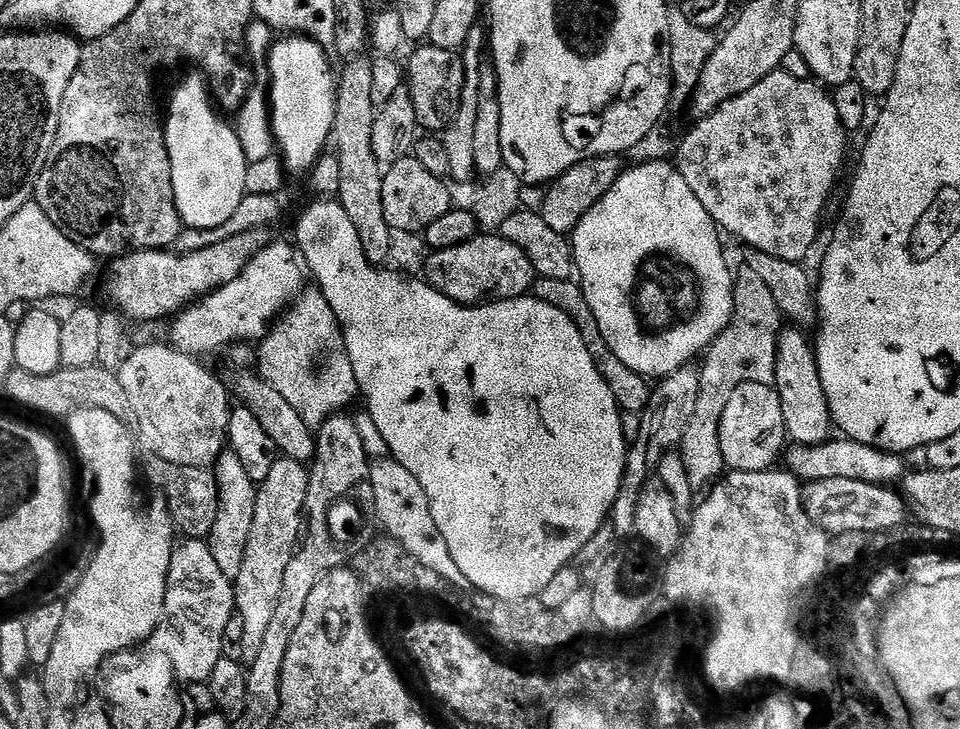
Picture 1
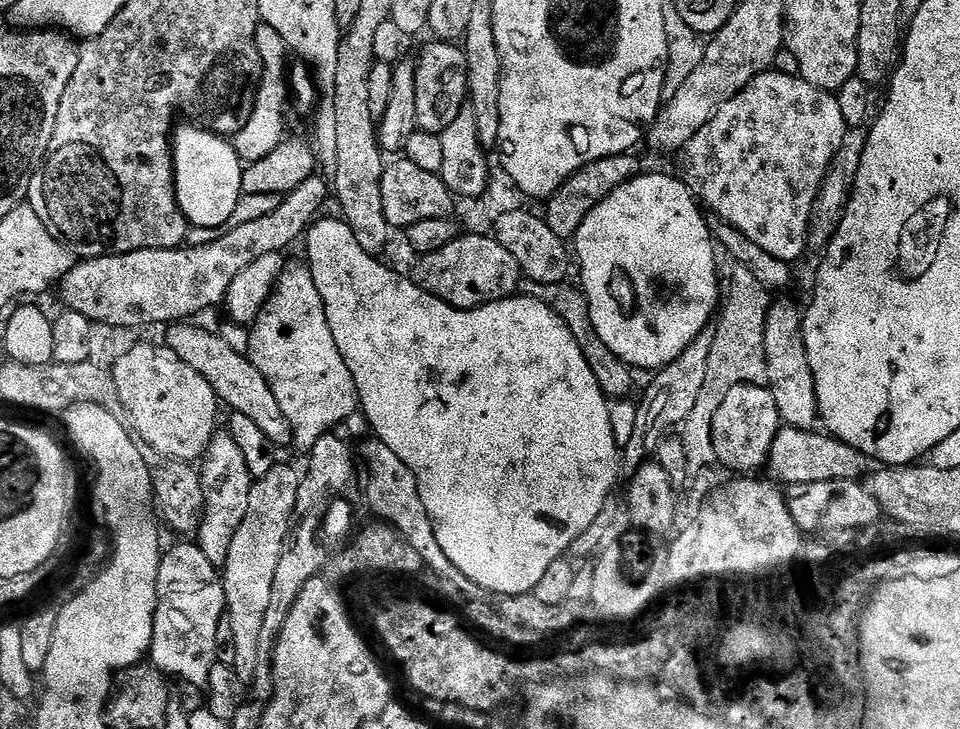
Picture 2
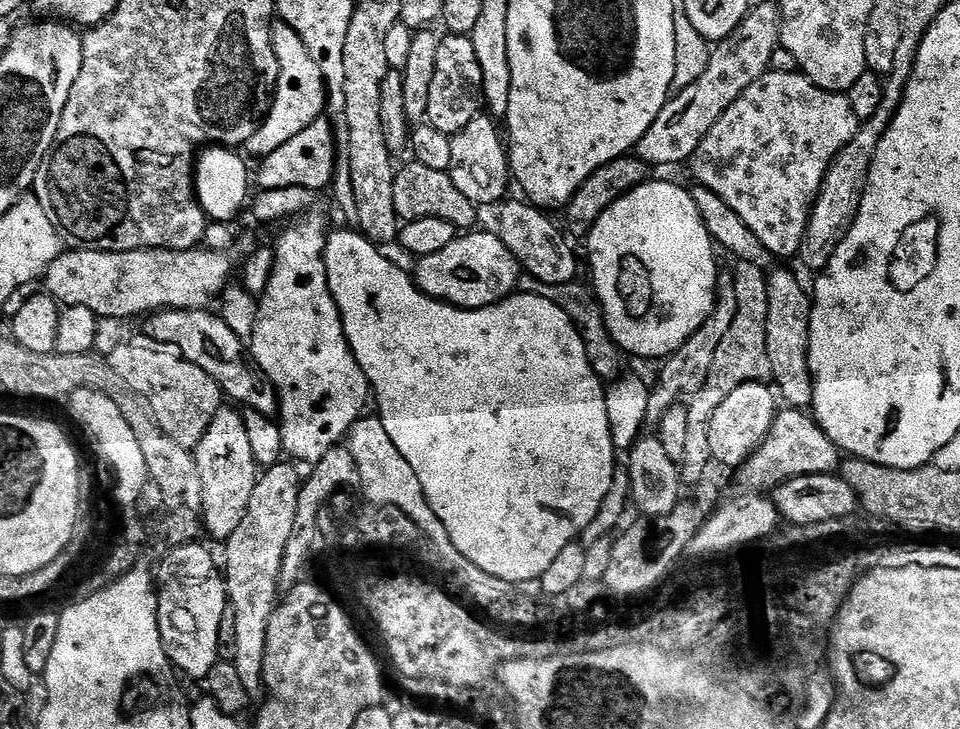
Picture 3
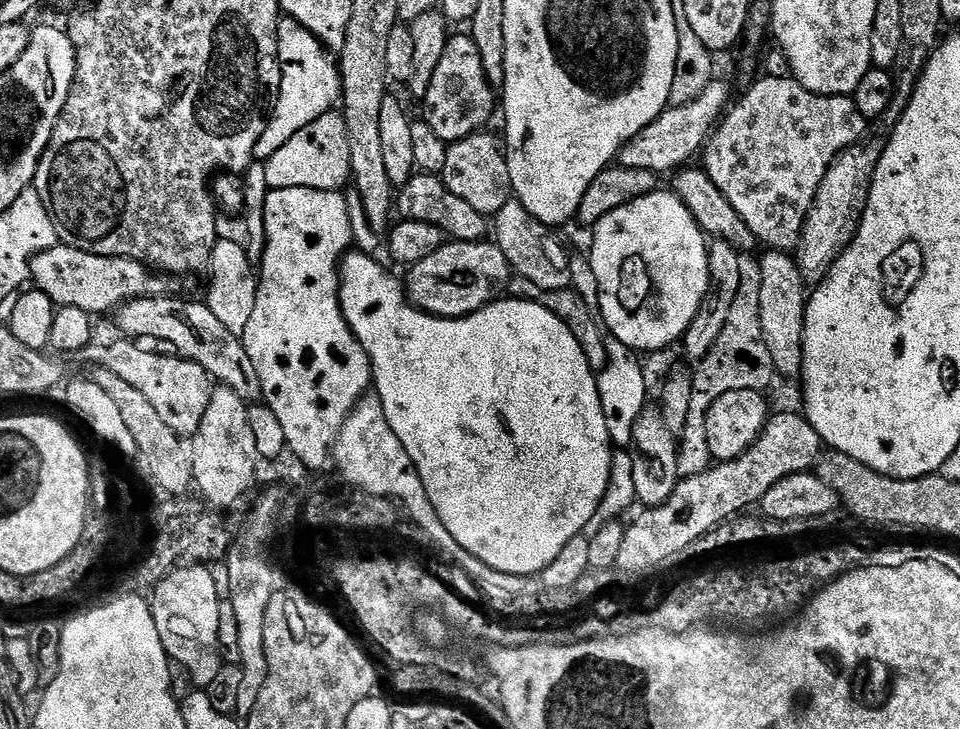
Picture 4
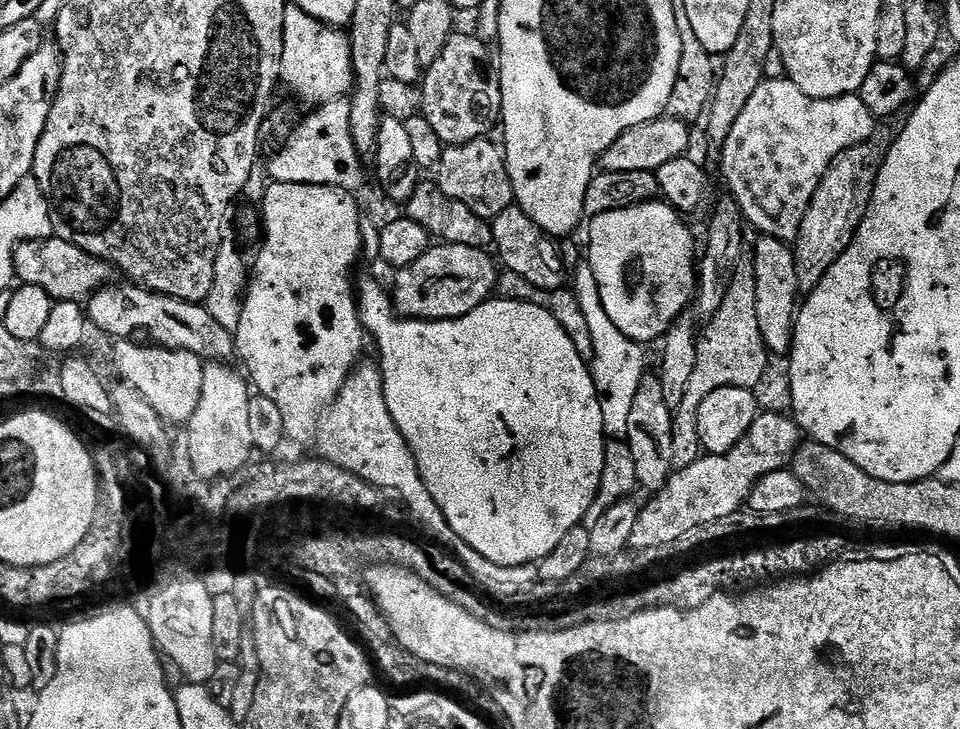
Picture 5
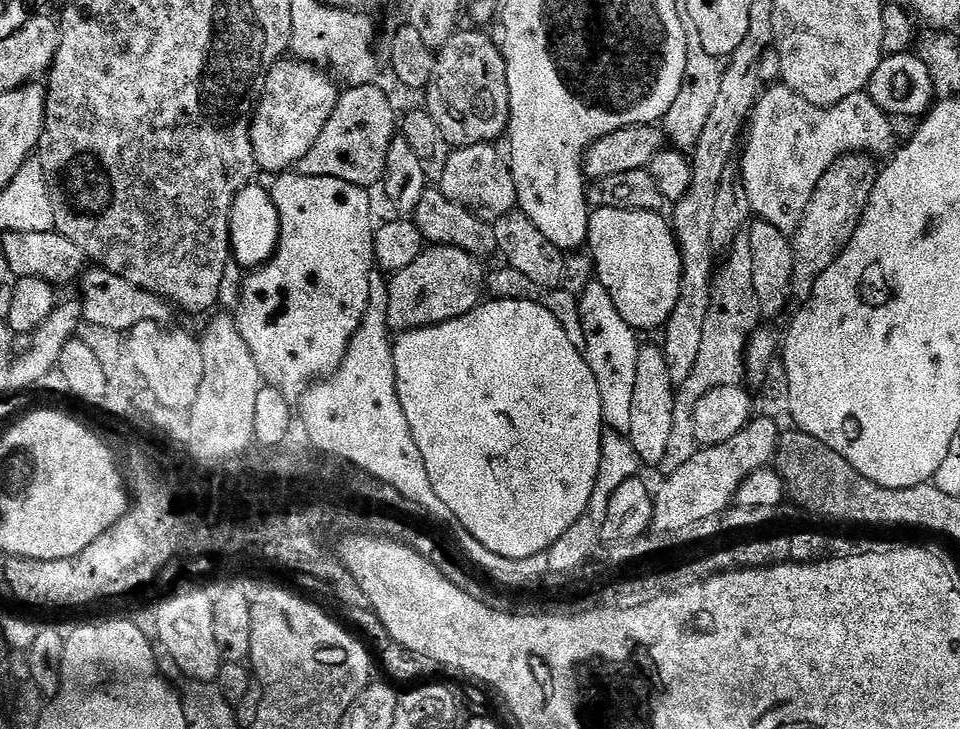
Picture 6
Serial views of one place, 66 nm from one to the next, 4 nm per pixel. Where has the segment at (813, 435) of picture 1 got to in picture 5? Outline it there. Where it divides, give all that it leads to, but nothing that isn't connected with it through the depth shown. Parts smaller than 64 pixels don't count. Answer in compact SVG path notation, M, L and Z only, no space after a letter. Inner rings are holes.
M761 235L756 253L750 256L756 275L756 319L754 327L762 334L764 345L774 356L788 356L792 351L792 329L796 326L798 301L802 293L798 286L795 251L785 241Z

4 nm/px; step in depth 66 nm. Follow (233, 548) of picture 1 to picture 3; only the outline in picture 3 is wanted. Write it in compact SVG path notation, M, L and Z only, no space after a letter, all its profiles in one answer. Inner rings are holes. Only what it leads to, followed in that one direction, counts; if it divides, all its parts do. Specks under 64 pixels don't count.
M221 406L216 411L194 449L198 478L202 478L202 528L220 542L226 542L238 530L242 518L246 518L246 506L250 506L250 494L254 494L258 479L258 465L254 450L250 450L244 417L235 412L235 407L228 407L232 406Z

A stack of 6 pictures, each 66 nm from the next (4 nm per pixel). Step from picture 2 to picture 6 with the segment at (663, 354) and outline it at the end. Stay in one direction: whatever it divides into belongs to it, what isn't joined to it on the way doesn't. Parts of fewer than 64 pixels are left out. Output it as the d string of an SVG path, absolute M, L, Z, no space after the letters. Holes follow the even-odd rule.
M597 208L588 217L587 247L592 248L592 260L596 263L595 279L609 291L618 314L635 330L663 329L678 302L682 276L680 247L676 245L671 223L662 217L660 212L635 212L617 208Z

